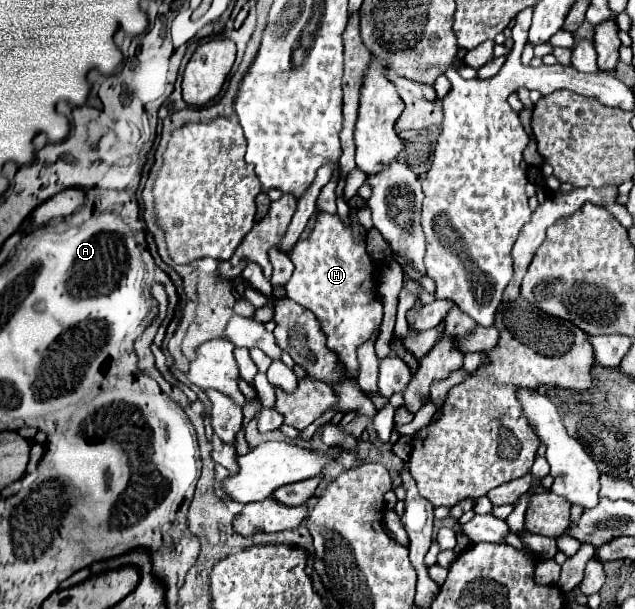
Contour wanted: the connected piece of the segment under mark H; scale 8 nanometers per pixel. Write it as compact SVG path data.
M319 213L317 221L309 233L307 239L299 241L291 251L291 261L295 265L295 271L291 279L287 281L287 297L303 305L305 309L313 311L315 317L321 323L323 333L327 335L327 347L337 353L337 359L341 367L345 369L345 375L339 383L333 385L333 391L337 395L335 407L327 409L319 421L309 425L305 431L301 431L301 439L311 441L313 433L323 425L329 423L337 413L351 413L373 417L377 413L375 403L361 391L357 383L359 375L359 361L357 361L357 347L367 343L375 333L381 329L383 321L383 305L377 291L377 275L381 263L375 261L365 247L365 239L355 241L351 225L345 225L339 215L331 213Z

